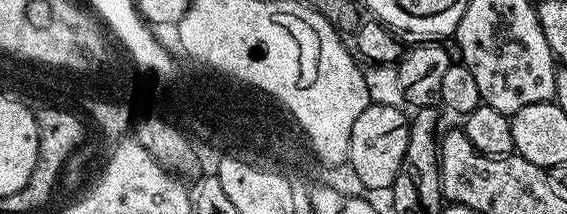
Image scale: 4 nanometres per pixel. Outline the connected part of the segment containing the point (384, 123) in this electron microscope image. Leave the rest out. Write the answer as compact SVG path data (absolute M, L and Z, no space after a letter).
M372 102L365 110L361 110L357 122L353 122L347 155L349 168L355 171L356 178L367 188L390 189L401 170L401 162L405 158L405 146L409 146L411 122L408 113L403 113L404 109L396 104Z

